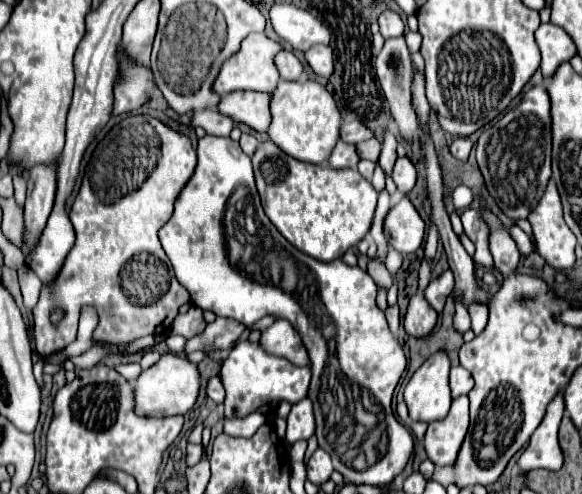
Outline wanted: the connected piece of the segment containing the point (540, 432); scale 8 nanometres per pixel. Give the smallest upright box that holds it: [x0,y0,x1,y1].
[518,391,564,473]

